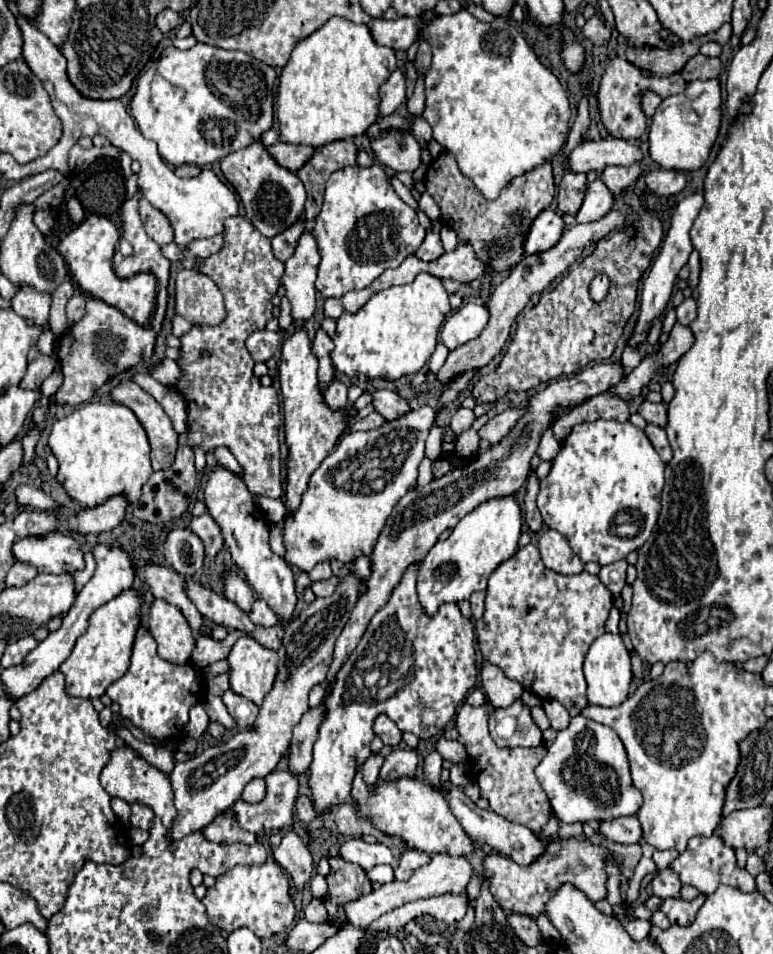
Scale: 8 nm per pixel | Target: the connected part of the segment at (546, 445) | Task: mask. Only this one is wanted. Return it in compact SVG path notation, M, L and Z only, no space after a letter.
M551 428L543 434L541 438L541 444L539 444L539 450L537 450L537 456L541 456L541 460L553 460L555 454L559 452L559 442L555 440Z

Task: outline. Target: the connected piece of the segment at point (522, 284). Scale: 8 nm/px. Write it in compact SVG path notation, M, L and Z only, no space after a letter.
M615 208L615 210L611 210L607 216L603 216L603 218L597 220L597 222L571 226L571 228L561 236L561 240L559 240L553 248L549 248L549 250L545 250L545 252L539 252L539 254L529 254L521 264L517 264L517 266L511 270L511 274L509 274L509 276L495 288L495 292L491 294L491 300L489 300L489 304L487 304L491 318L489 318L489 324L485 326L485 330L481 332L481 336L475 338L475 340L471 340L471 342L467 342L467 344L463 344L463 346L459 346L459 348L455 348L455 350L449 354L445 366L439 370L439 374L437 374L435 380L439 380L439 384L445 384L445 382L449 382L453 376L457 376L459 372L479 370L479 368L487 366L487 364L501 352L501 348L503 348L503 344L505 344L505 340L507 340L507 334L509 334L509 330L511 330L513 320L515 320L517 314L525 308L525 304L531 300L531 296L543 292L557 276L561 276L561 274L583 254L585 246L595 244L597 240L601 240L603 236L611 234L613 230L623 228L623 224L625 224L625 212L619 210L619 208Z

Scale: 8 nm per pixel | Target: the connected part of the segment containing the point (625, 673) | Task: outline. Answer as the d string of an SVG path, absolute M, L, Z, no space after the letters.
M619 634L599 636L591 644L591 648L585 656L583 670L585 670L585 680L587 680L587 700L589 700L589 704L613 708L613 706L619 706L629 696L631 660L629 660L629 650L625 648Z

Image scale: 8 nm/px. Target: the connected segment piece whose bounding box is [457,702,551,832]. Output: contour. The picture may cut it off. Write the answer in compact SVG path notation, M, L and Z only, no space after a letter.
M463 702L457 712L457 730L459 736L463 736L463 746L467 750L471 776L481 788L481 796L485 796L491 802L491 810L501 814L503 818L529 826L533 832L541 832L547 824L547 818L551 818L551 806L547 802L547 796L543 794L537 778L535 778L535 766L543 760L543 754L547 754L545 746L537 748L499 748L495 746L493 738L487 730L487 720L495 708L485 702L483 706L471 706Z

